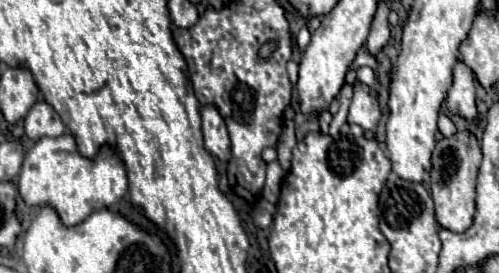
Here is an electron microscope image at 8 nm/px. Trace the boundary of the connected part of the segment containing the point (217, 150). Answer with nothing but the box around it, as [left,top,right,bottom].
[201,105,231,161]

